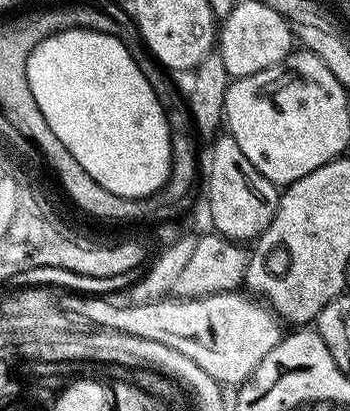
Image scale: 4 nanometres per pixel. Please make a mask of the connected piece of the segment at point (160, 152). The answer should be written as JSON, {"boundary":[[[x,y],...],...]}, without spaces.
{"boundary":[[[74,27],[60,31],[44,39],[27,57],[25,66],[27,81],[39,105],[39,113],[51,125],[51,133],[63,141],[63,145],[83,165],[83,169],[103,189],[121,198],[147,199],[156,196],[169,179],[173,164],[169,118],[163,113],[155,89],[143,77],[139,65],[131,57],[124,38],[102,31],[84,31]]]}

